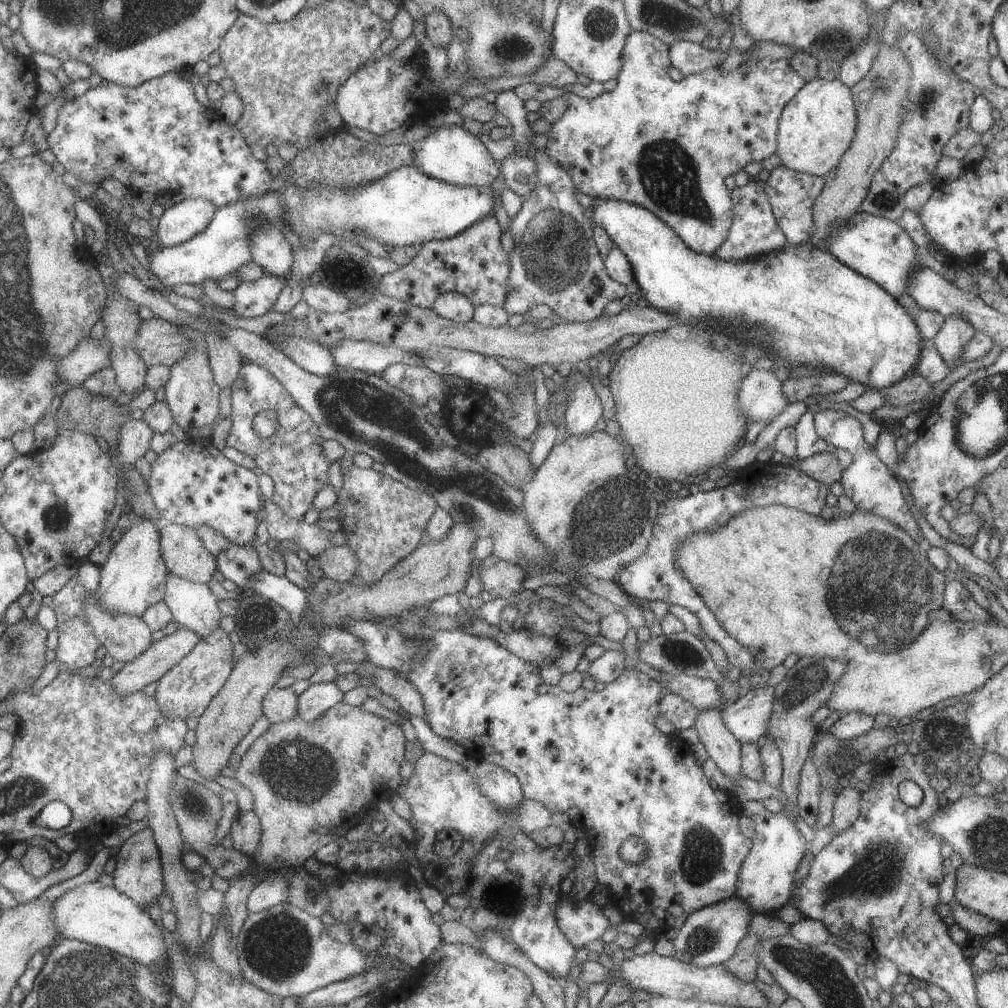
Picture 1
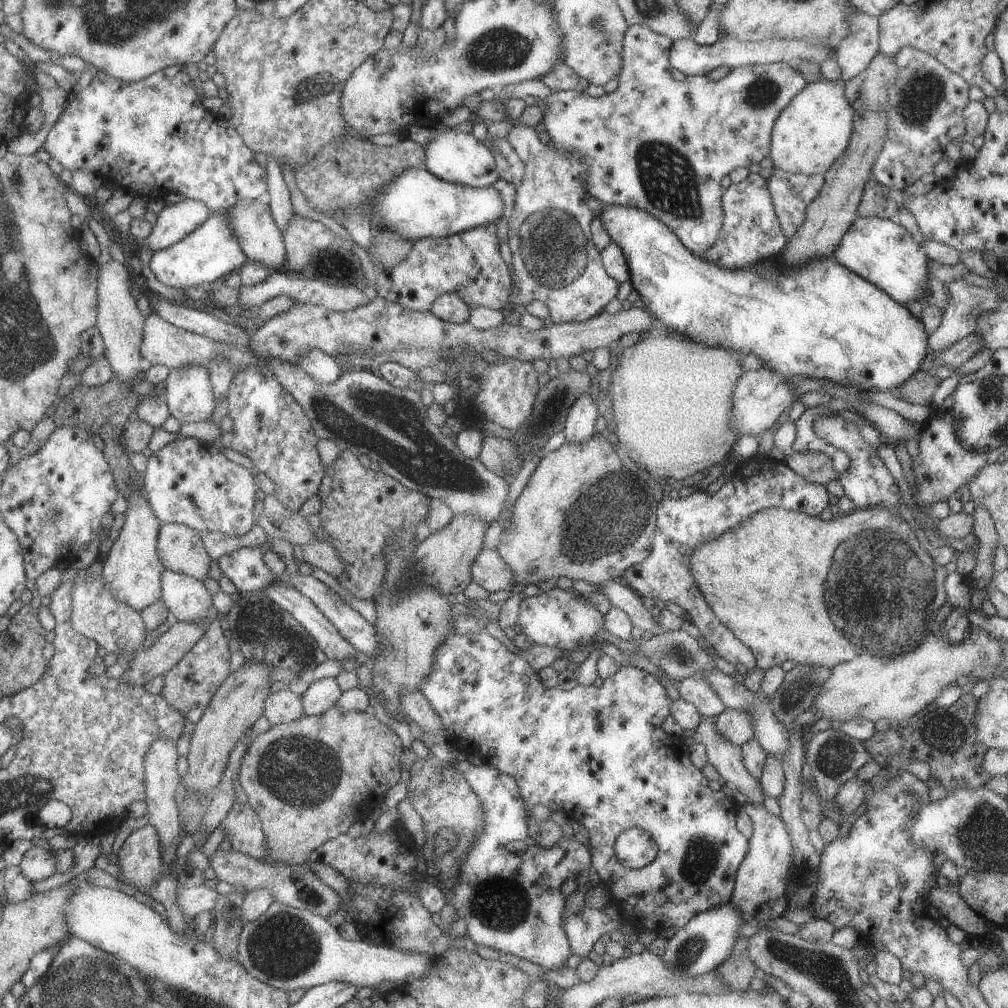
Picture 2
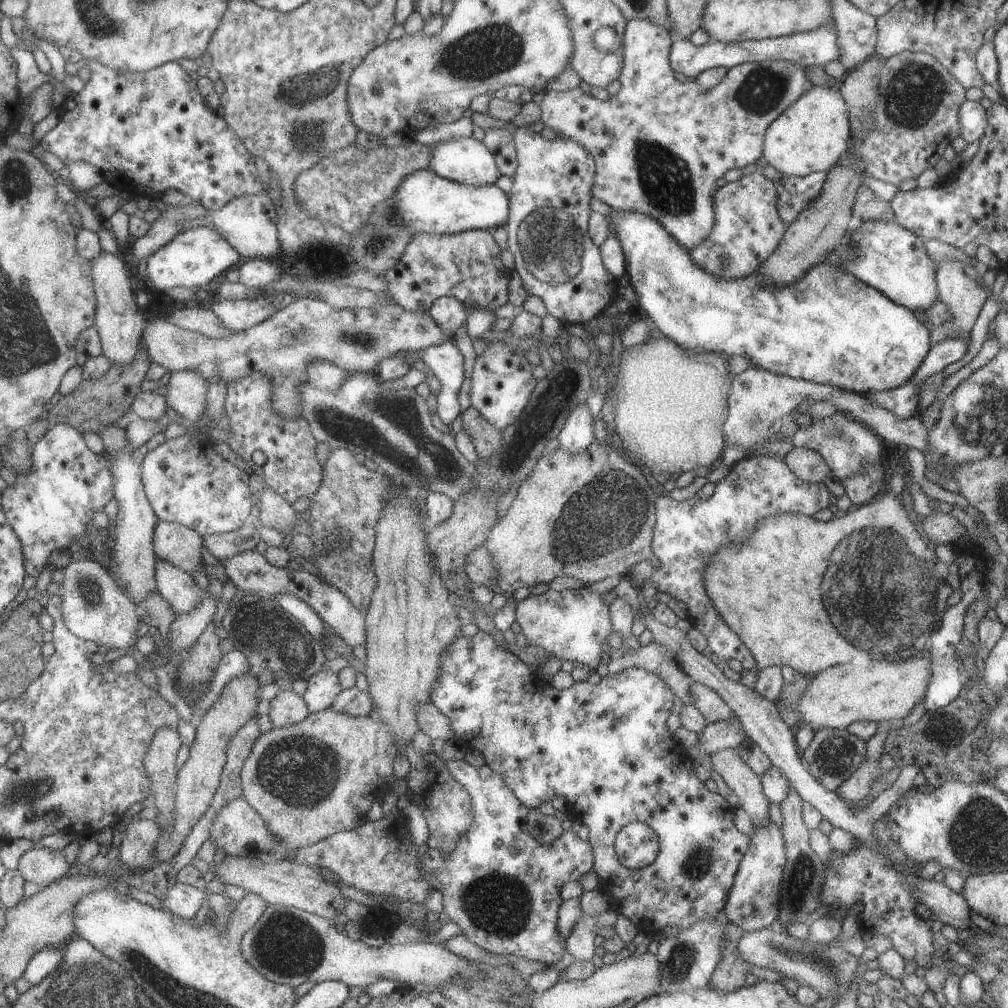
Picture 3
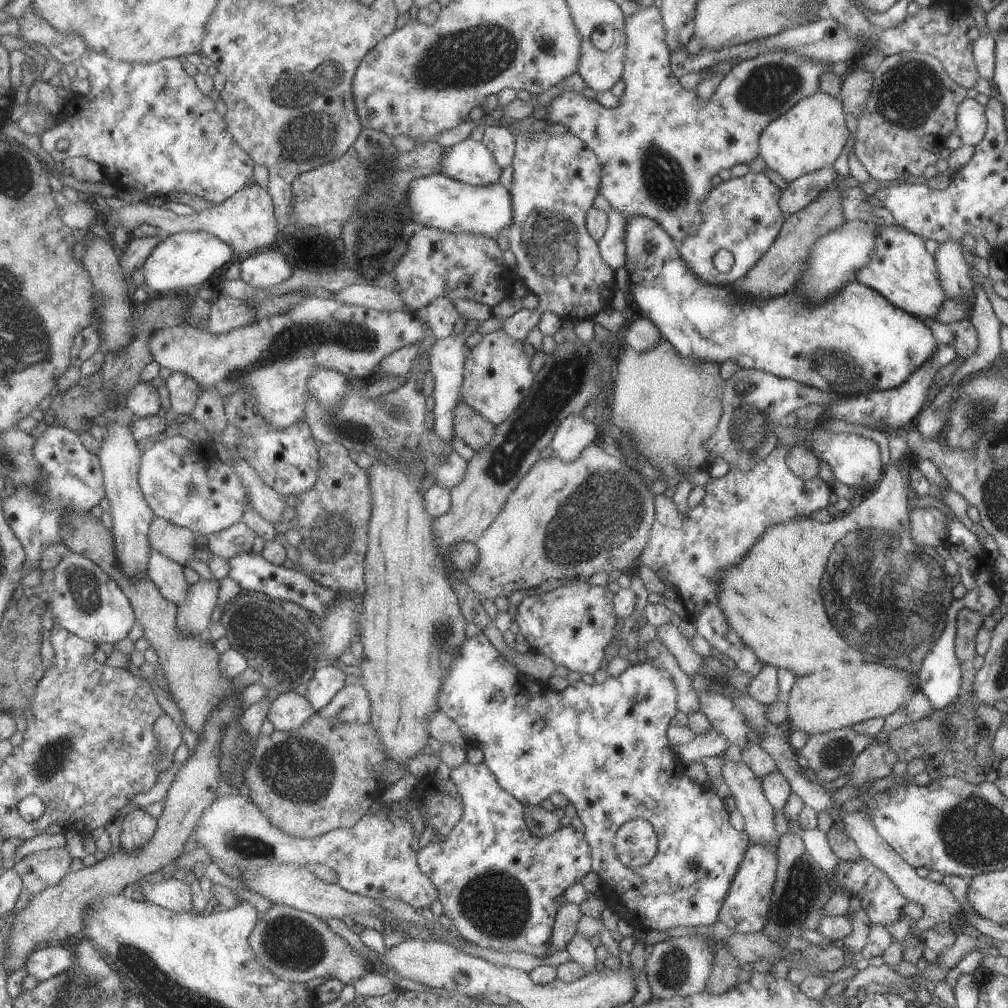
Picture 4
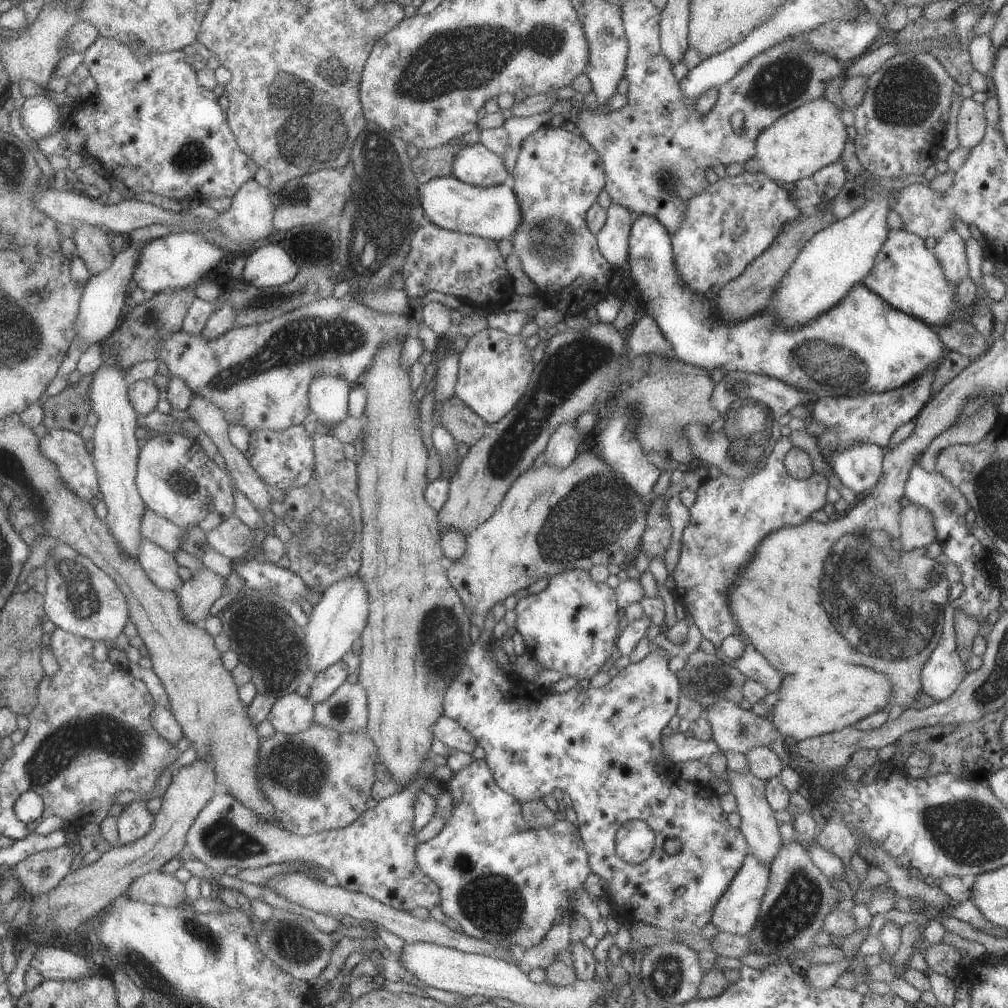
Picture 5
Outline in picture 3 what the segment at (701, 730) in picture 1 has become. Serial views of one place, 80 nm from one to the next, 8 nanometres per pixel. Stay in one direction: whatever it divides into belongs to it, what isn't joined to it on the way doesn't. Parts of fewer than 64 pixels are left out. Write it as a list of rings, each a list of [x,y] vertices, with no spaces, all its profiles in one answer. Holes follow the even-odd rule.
[[[737,749],[716,750],[710,754],[710,761],[712,769],[739,798],[740,808],[748,814],[754,828],[769,819],[769,801],[763,794],[760,776],[741,760]]]

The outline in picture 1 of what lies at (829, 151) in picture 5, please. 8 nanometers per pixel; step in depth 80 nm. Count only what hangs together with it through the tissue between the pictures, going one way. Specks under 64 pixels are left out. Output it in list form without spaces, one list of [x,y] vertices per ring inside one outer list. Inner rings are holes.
[[[817,76],[803,83],[782,108],[775,156],[779,156],[782,165],[791,170],[825,177],[849,148],[857,123],[850,88],[838,78],[828,81]]]

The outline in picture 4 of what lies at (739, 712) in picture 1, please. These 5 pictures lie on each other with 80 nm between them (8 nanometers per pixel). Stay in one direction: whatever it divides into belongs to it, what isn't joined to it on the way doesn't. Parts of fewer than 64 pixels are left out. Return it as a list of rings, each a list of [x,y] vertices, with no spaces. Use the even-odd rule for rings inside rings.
[[[713,729],[701,735],[695,735],[691,742],[675,744],[669,746],[669,750],[673,752],[675,758],[683,763],[700,761],[703,757],[713,757],[722,755],[729,747],[727,740],[715,732]]]

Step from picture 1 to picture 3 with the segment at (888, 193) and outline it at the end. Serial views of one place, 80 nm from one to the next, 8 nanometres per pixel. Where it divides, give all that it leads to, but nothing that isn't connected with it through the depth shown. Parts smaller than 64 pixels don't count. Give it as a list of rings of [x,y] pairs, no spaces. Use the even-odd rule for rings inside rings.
[[[861,183],[857,187],[855,202],[852,204],[852,216],[862,221],[895,221],[895,215],[889,203],[878,197]]]

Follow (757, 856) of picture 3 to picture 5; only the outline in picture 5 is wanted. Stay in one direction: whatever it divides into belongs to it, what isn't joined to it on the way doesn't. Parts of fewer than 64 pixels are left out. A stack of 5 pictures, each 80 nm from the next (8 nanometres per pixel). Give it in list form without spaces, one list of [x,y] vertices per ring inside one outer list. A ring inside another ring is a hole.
[[[748,852],[737,874],[731,880],[729,886],[727,886],[727,890],[717,900],[717,904],[713,906],[709,923],[713,924],[717,930],[722,932],[741,936],[747,935],[747,932],[753,928],[753,924],[757,922],[759,904],[761,904],[761,898],[763,898],[763,894],[767,890],[769,866],[770,864],[757,862],[757,858],[751,856],[751,853]]]

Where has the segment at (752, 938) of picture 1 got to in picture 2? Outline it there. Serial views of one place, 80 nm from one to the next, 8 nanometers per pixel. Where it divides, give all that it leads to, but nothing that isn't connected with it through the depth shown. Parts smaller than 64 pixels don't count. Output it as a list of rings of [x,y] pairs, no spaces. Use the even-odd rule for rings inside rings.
[[[739,937],[733,950],[716,969],[718,975],[728,984],[730,990],[747,991],[754,977],[756,966],[748,957],[748,938]]]

